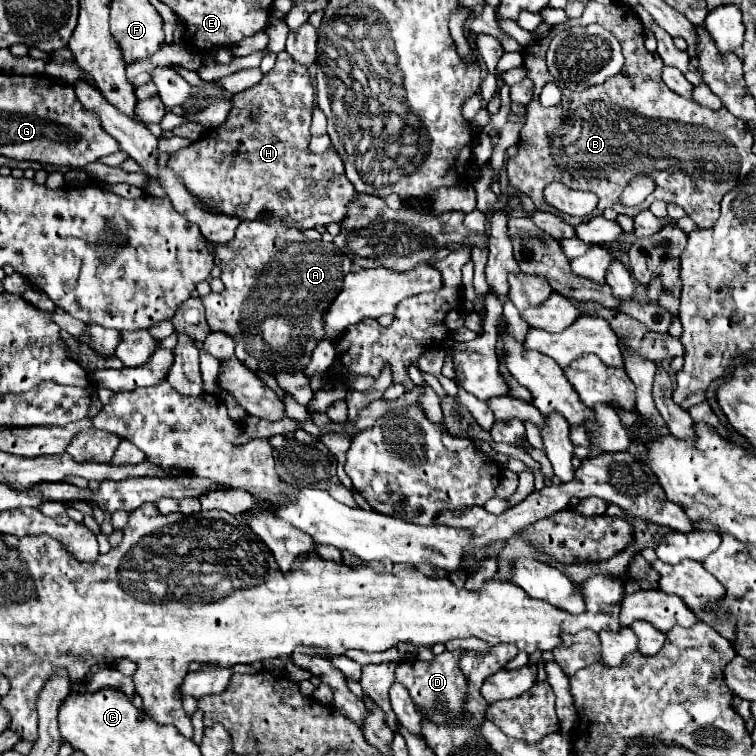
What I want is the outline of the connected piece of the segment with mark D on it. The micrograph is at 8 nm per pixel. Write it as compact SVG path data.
M460 650L456 652L442 652L434 656L432 662L422 662L422 660L408 660L402 662L396 668L396 680L404 684L418 708L418 712L434 722L450 722L462 718L462 706L466 700L466 690L468 690L468 680L464 678L460 666Z

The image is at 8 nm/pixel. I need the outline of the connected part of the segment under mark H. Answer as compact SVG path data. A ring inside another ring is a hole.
M280 52L276 66L262 82L236 94L232 102L234 108L228 120L218 126L218 136L204 136L170 156L168 168L184 178L186 188L206 206L240 220L280 222L298 230L342 222L348 204L360 194L346 180L334 148L328 148L324 156L308 148L314 108L308 70L296 64L288 52Z

